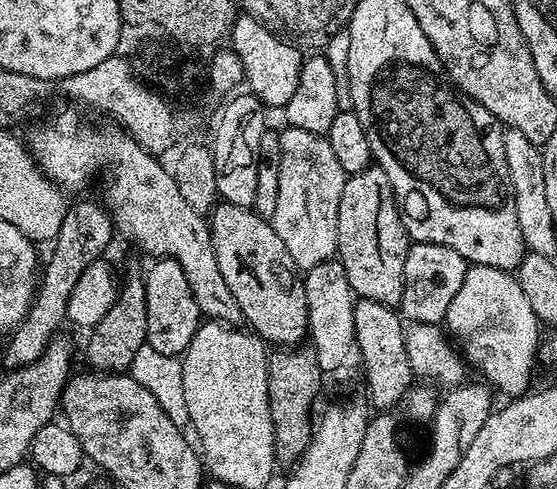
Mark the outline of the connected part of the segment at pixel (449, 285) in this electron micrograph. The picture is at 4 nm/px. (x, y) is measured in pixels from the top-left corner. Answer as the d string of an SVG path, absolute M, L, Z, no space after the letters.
M413 242L406 253L404 292L398 304L399 314L409 324L443 324L450 301L454 301L454 293L458 293L458 289L462 289L462 281L466 281L469 266L468 260L463 259L452 247Z

